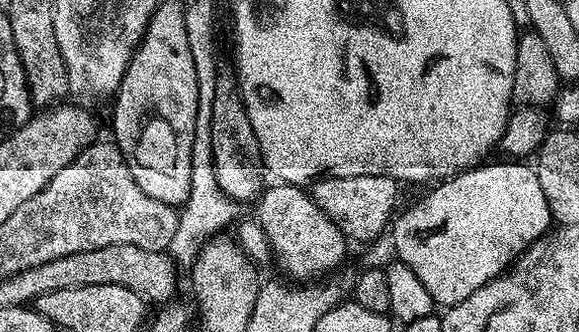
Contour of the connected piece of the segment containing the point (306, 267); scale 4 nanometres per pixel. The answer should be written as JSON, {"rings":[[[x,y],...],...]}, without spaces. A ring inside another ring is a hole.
{"rings":[[[280,181],[266,186],[256,200],[255,222],[267,233],[267,241],[273,250],[272,262],[282,271],[282,276],[293,281],[320,281],[336,272],[345,259],[347,236],[341,232],[315,205],[312,194],[305,187]]]}

